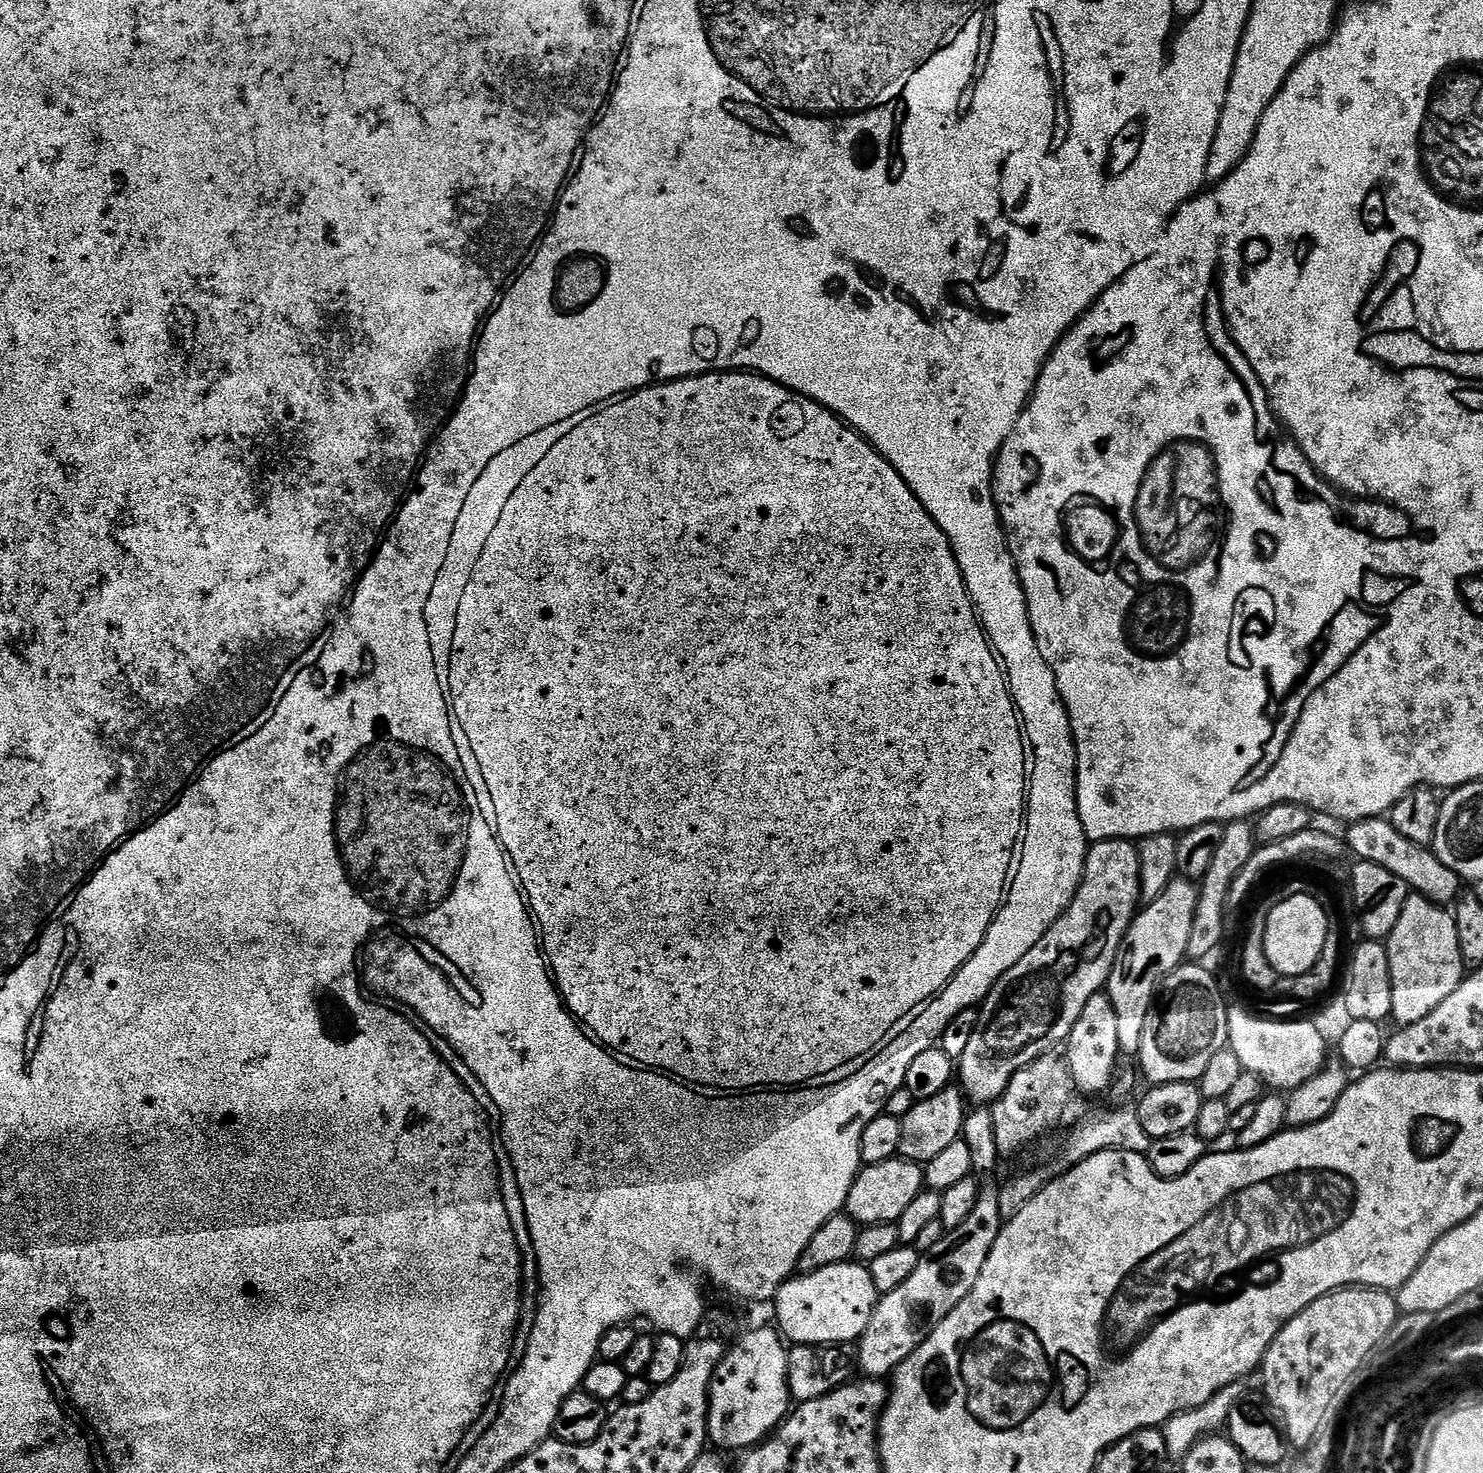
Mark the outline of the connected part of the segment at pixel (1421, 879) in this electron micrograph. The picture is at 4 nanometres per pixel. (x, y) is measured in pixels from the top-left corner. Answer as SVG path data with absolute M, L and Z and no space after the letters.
M1375 816L1349 823L1347 828L1347 847L1349 844L1357 852L1360 860L1369 860L1380 866L1386 866L1388 870L1401 876L1408 884L1409 889L1427 896L1441 906L1451 905L1461 895L1459 892L1462 877L1459 871L1451 863L1448 865L1446 861L1439 860L1431 852L1433 850L1431 847L1411 840L1407 834L1392 824L1391 819Z

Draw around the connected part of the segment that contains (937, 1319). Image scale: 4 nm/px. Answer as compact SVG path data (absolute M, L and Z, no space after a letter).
M985 1191L976 1202L976 1208L968 1219L951 1229L921 1259L918 1270L898 1286L898 1290L885 1292L877 1299L872 1320L858 1341L858 1368L868 1378L888 1378L895 1373L914 1350L943 1322L946 1314L974 1290L990 1250L1004 1229L1006 1219L1000 1213L1000 1198L995 1191Z

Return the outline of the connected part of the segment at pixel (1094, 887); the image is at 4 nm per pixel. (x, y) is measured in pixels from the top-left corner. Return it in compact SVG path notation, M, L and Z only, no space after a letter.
M1098 840L1091 845L1084 883L1072 899L1072 905L1052 923L1052 929L1032 947L1011 970L1011 975L1024 976L1012 984L1004 996L996 1017L987 1021L979 1040L969 1048L965 1056L959 1057L958 1076L967 1099L973 1105L988 1106L1000 1099L1010 1086L1012 1076L1018 1074L1030 1062L1049 1055L1060 1043L1071 1037L1086 1002L1094 998L1107 985L1112 969L1128 935L1128 928L1141 907L1140 849L1131 840Z

